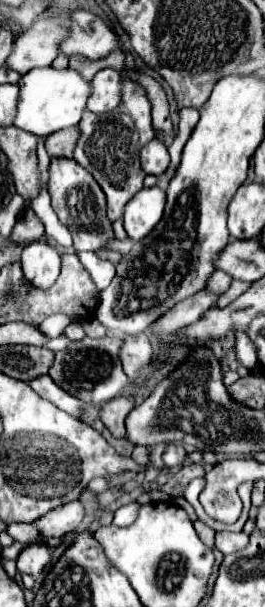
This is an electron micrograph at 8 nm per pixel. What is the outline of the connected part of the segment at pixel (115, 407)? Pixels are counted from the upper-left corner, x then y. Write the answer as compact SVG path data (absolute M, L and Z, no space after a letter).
M125 397L113 399L103 405L101 419L109 427L113 437L117 437L117 439L125 437L125 419L127 419L127 413L131 411L131 407L133 407L131 399L125 399Z

